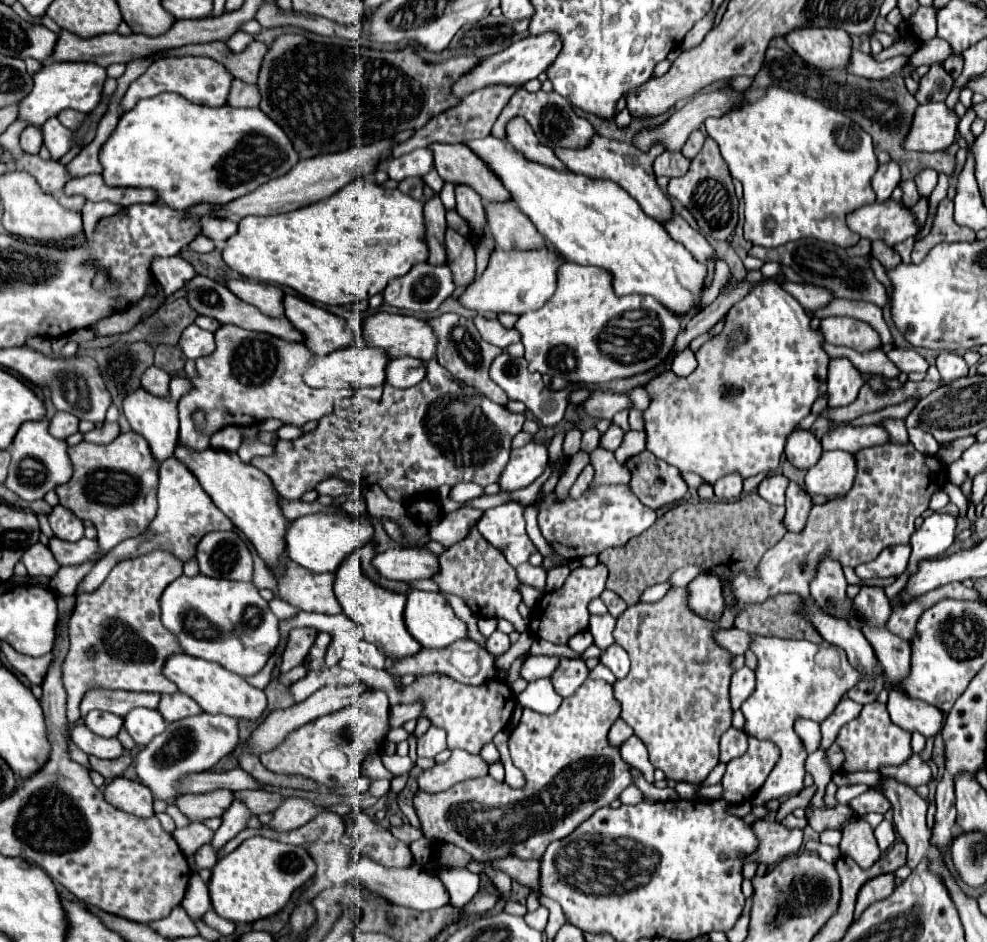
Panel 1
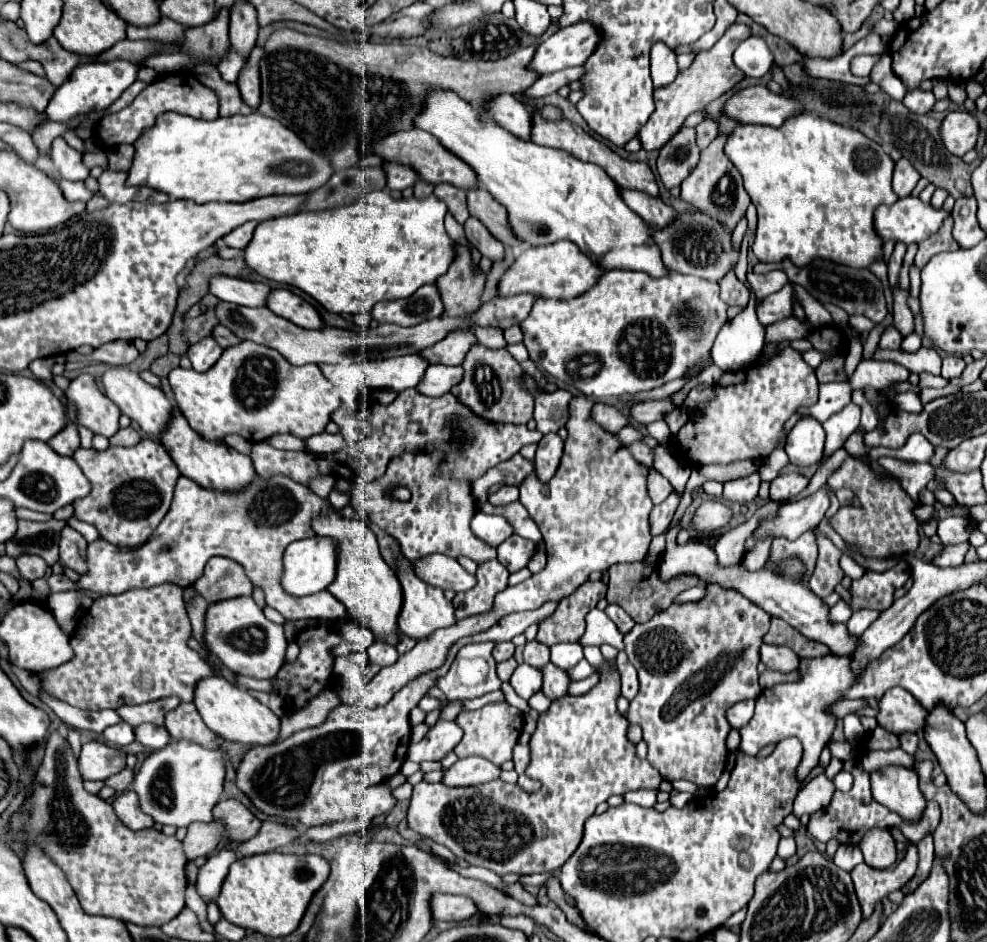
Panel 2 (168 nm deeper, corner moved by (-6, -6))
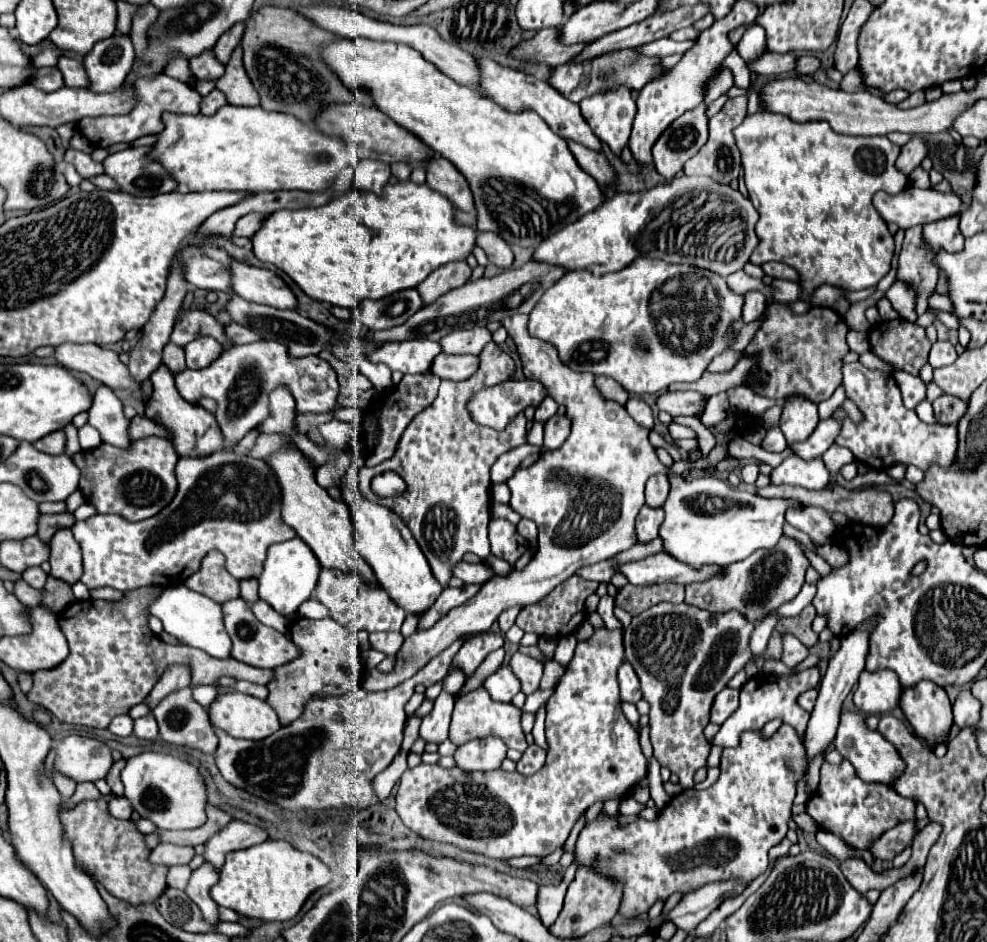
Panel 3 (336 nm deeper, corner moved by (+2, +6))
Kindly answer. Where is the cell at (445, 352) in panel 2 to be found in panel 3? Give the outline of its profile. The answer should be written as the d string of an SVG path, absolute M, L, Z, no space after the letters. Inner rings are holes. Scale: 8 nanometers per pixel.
M474 327L468 331L452 331L452 335L440 339L440 347L444 353L478 355L488 341L492 341L492 333L486 327Z

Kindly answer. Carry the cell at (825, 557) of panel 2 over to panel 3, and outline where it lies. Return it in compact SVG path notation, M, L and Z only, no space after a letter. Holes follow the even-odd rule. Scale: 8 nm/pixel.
M806 507L804 511L788 511L786 521L804 531L816 547L832 541L836 533L836 525L832 523L830 515L822 507Z

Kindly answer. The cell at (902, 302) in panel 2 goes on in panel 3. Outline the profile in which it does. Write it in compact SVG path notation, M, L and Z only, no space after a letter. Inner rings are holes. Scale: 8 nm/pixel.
M910 227L906 231L904 243L902 243L902 251L898 255L898 273L896 273L896 281L904 281L908 285L912 285L914 291L918 291L916 295L916 315L924 314L928 307L928 299L935 291L936 281L938 281L938 269L932 263L932 251L928 251L928 247L924 247L924 235L922 235L922 227Z

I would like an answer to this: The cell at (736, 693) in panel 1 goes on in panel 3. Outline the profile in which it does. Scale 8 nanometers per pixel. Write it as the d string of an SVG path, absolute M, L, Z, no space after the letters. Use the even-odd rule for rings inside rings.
M730 687L722 689L722 691L716 695L716 699L714 699L710 721L722 725L722 723L736 711L736 707L738 707L738 695L740 695L738 689L730 689Z

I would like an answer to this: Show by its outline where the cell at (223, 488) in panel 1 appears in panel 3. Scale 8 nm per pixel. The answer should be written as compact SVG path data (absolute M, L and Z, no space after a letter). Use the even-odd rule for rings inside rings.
M164 365L150 375L154 383L152 397L146 403L146 417L154 423L160 423L170 433L170 441L178 453L178 457L206 457L224 449L224 435L214 419L206 409L200 405L192 405L180 397L174 385L174 375Z

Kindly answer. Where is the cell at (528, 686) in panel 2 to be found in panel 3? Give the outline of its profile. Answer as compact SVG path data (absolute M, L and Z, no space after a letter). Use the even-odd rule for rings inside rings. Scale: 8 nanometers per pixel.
M502 665L494 675L484 681L484 687L496 701L512 701L512 697L520 691L520 679L514 675L510 665Z

